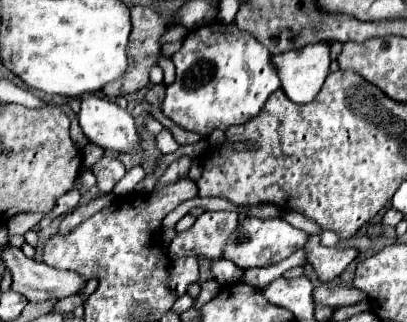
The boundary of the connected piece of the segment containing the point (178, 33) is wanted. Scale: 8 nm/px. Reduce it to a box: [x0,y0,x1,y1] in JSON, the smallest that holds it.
[163,24,189,44]

